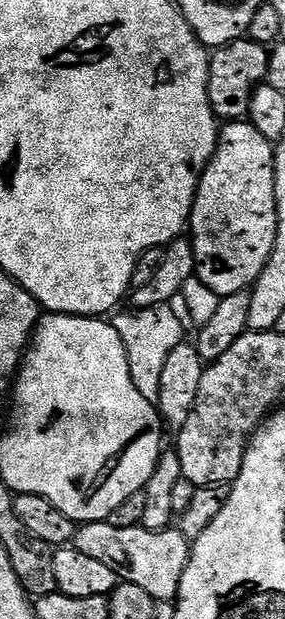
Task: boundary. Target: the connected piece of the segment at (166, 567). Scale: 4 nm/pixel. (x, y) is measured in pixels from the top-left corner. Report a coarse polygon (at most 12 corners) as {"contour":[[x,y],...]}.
{"contour":[[78,524],[72,548],[173,601],[191,542],[176,527]]}

